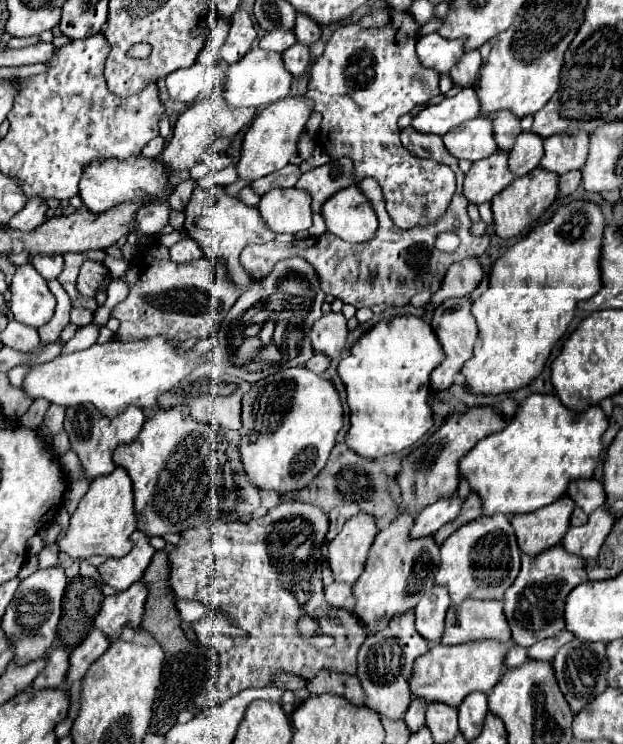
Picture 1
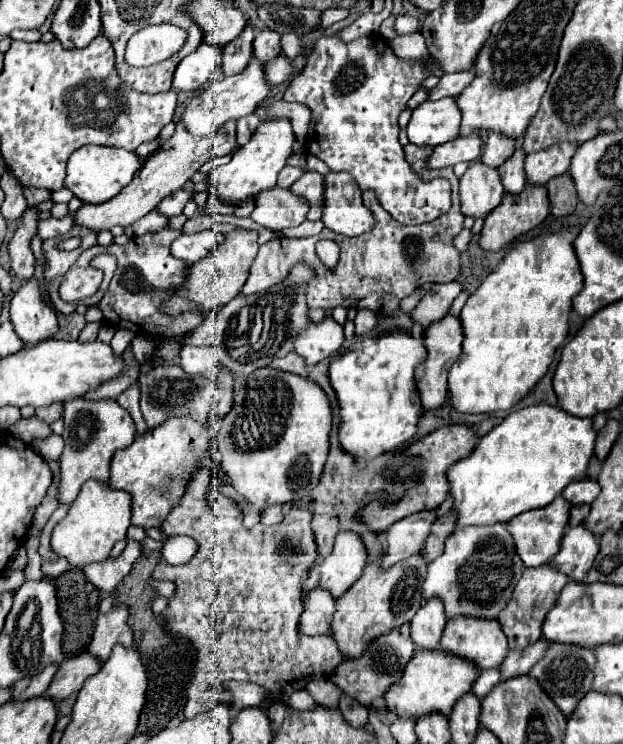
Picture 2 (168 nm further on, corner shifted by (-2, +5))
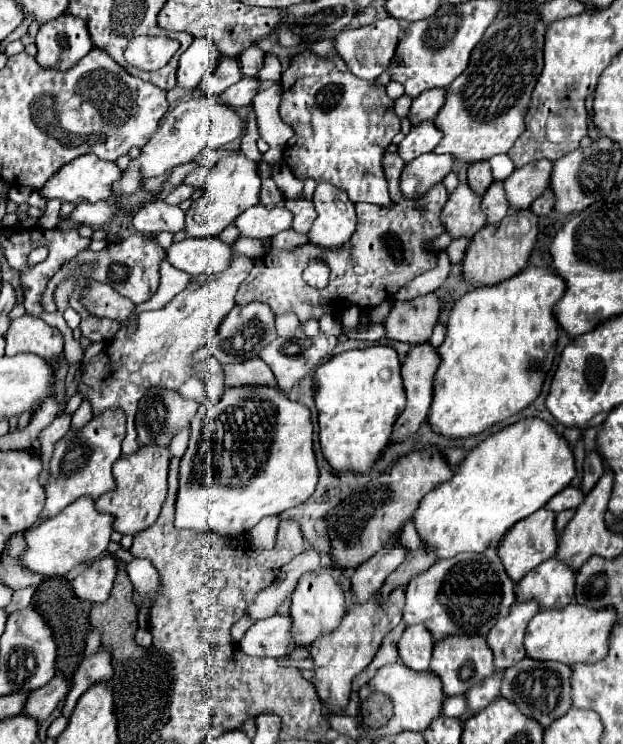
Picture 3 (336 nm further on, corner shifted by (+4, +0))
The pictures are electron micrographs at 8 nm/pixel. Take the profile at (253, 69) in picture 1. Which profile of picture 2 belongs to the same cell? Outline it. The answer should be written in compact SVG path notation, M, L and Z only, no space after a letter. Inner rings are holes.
M253 57L243 73L215 81L209 87L205 87L199 95L191 97L177 121L183 123L189 133L193 133L197 137L209 137L209 135L215 135L217 129L223 127L227 121L237 121L245 115L253 113L255 107L269 95L269 91L271 91L271 87L265 81L263 65Z

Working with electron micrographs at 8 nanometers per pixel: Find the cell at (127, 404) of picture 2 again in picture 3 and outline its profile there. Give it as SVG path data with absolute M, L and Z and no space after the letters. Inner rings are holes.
M233 256L227 270L223 270L217 278L211 278L207 282L207 276L195 276L185 286L183 292L179 292L167 306L151 312L143 312L137 320L135 334L127 334L127 320L135 306L117 294L109 284L97 284L93 282L85 294L83 306L95 314L105 318L117 318L121 320L123 328L115 334L113 342L109 342L103 352L89 364L85 374L79 382L79 392L83 398L91 400L93 414L101 414L103 410L121 408L127 416L127 436L123 440L123 454L133 454L139 450L137 432L135 432L135 412L137 402L145 394L149 386L165 386L171 390L177 390L189 372L191 354L205 344L209 336L215 334L219 322L225 318L225 314L235 306L235 292L239 284L247 278L247 274L253 268L253 260L247 256Z

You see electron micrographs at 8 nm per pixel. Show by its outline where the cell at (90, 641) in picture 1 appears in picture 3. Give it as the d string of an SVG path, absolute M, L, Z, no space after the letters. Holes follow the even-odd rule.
M55 674L49 686L43 686L41 690L29 694L23 712L37 720L45 720L57 708L57 704L69 694L69 688L71 688L71 680L67 680L63 674Z

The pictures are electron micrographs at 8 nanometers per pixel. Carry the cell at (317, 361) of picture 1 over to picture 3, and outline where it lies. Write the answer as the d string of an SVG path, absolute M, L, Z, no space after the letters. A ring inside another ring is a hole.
M245 360L237 364L225 364L225 386L243 386L243 384L267 384L275 386L277 378L273 370L261 360Z

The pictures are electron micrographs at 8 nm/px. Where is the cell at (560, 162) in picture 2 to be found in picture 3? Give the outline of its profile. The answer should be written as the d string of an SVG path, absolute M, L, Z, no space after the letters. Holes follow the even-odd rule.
M543 158L537 162L531 162L529 166L517 168L507 180L505 180L505 192L507 200L513 210L529 208L535 198L541 196L551 184L551 170L553 162Z

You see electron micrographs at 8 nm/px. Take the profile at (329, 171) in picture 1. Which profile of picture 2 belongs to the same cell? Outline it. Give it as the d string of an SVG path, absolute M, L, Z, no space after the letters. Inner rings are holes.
M315 171L303 173L301 179L297 179L291 185L291 193L297 193L297 197L305 199L309 203L309 221L321 219L321 207L323 207L323 175Z

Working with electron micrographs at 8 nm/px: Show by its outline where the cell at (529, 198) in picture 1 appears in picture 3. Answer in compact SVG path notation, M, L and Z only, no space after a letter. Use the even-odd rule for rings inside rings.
M527 208L507 214L499 224L485 224L469 242L463 258L463 276L471 284L497 284L525 268L537 238L539 218Z

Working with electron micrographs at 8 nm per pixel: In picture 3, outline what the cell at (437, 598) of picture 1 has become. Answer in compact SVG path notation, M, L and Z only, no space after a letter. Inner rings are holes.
M423 624L407 626L399 640L401 662L413 670L429 670L429 658L433 654L433 636Z

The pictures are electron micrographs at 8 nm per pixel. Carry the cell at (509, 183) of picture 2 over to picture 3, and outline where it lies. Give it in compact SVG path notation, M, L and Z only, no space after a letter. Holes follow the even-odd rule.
M495 180L483 196L483 210L489 224L501 222L509 212L509 202L505 196L505 188L501 180Z

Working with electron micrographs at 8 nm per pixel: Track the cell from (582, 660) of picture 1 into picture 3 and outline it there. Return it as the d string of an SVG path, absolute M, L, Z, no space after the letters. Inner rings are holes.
M523 658L517 662L517 666L511 666L505 670L505 678L501 684L503 698L509 698L511 702L517 702L519 710L525 712L529 718L537 718L545 728L567 714L571 710L571 676L573 668L563 662L537 662L533 658Z

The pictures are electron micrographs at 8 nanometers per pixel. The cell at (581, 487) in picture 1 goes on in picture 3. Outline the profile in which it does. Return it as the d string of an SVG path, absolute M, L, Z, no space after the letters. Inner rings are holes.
M569 486L569 488L561 490L561 494L557 494L557 496L551 498L549 504L547 504L547 508L553 510L553 512L561 512L561 510L567 510L567 508L577 508L583 500L585 500L583 490Z

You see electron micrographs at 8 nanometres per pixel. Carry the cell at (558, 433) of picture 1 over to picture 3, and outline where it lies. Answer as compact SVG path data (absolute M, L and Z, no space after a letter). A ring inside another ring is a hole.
M519 420L511 426L501 428L499 432L487 436L481 444L469 450L469 456L455 468L455 474L449 482L435 486L417 508L413 520L423 542L431 550L437 550L437 558L451 558L459 552L481 552L485 546L499 546L501 536L519 520L543 508L555 494L571 484L577 476L575 456L569 442L557 434L557 430L539 420Z

